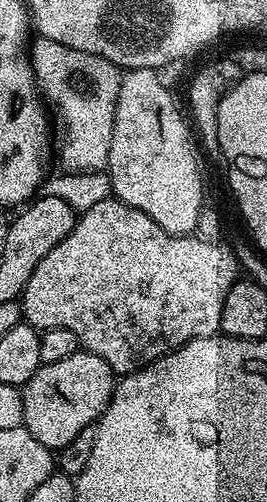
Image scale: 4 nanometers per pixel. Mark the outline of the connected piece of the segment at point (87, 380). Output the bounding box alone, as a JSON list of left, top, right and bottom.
[21,349,116,449]

